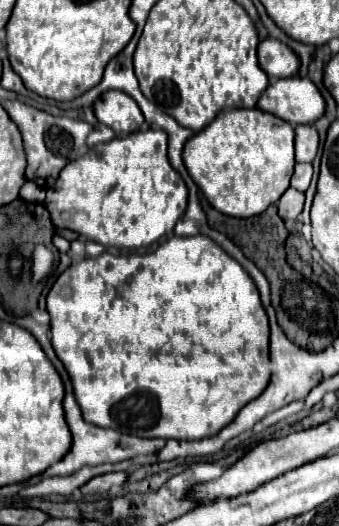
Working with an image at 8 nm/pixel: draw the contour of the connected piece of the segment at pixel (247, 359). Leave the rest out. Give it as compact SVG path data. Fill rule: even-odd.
M204 235L194 237L172 237L166 243L162 243L154 253L146 255L112 255L102 253L98 257L82 259L80 263L70 265L54 283L54 287L48 293L46 307L52 319L52 347L58 355L58 359L68 369L76 401L80 403L82 415L88 423L94 423L98 427L112 427L116 431L124 431L128 435L140 435L140 437L162 437L162 439L178 439L178 441L196 441L206 439L212 435L218 435L220 429L224 429L232 419L238 415L242 407L246 407L252 399L260 397L264 393L264 387L268 385L272 367L270 367L270 349L268 349L268 315L260 303L260 293L256 291L256 285L252 283L252 277L232 259L222 247L216 247L216 243ZM62 289L70 289L72 293L68 297L62 295Z

